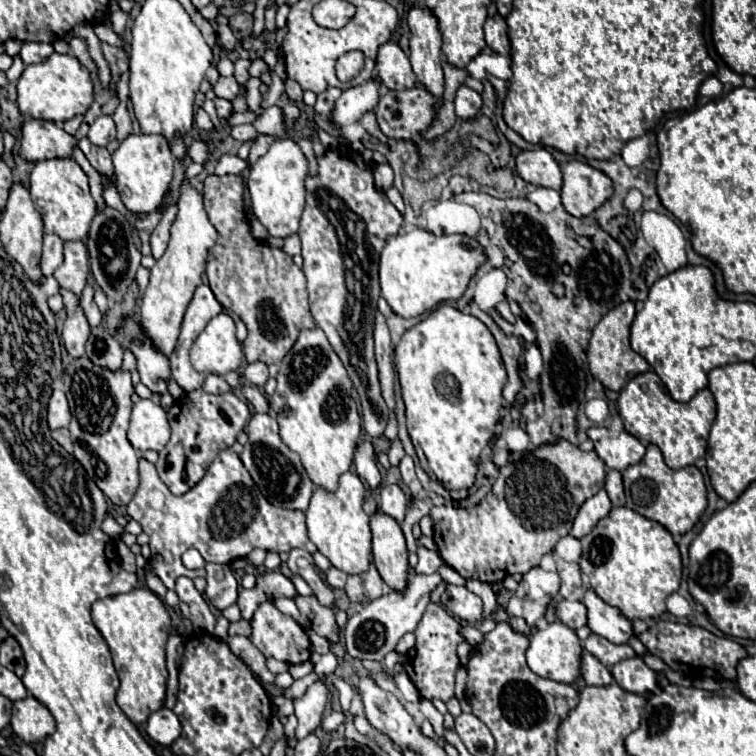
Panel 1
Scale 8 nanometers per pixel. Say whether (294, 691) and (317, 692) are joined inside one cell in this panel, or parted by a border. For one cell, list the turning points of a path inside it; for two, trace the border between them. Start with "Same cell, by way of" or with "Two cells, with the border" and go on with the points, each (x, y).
Two cells, with the border (293, 701), (302, 698), (307, 688), (318, 679)

